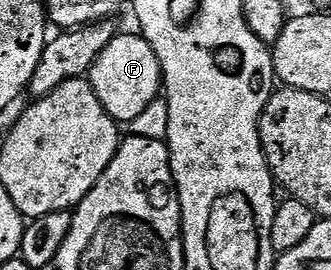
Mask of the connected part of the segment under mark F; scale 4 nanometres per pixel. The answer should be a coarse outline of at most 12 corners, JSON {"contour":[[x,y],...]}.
{"contour":[[138,33],[115,35],[88,78],[129,125],[163,90],[160,61]]}

